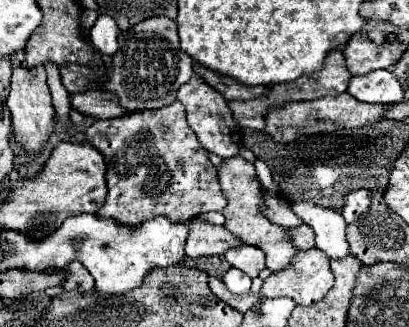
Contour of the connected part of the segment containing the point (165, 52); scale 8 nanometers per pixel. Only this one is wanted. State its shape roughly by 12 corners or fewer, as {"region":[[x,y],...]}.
{"region":[[175,21],[119,33],[101,87],[125,111],[159,109],[193,75]]}

